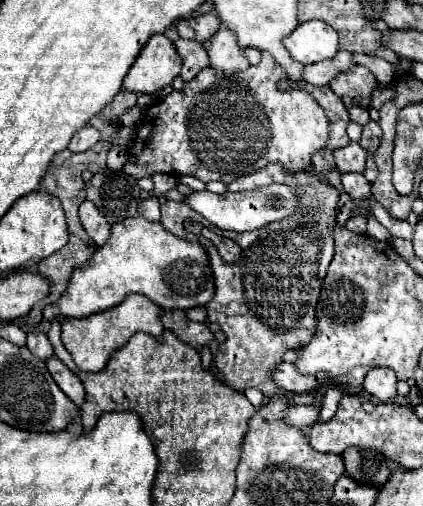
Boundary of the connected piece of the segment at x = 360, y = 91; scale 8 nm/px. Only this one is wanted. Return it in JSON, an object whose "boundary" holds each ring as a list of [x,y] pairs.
{"boundary":[[[354,66],[352,70],[348,72],[342,72],[342,74],[336,74],[330,84],[328,84],[334,94],[338,96],[350,96],[350,98],[356,98],[356,96],[362,96],[360,100],[360,106],[368,106],[370,104],[370,94],[376,86],[376,78],[374,74],[364,68],[364,66]]]}

